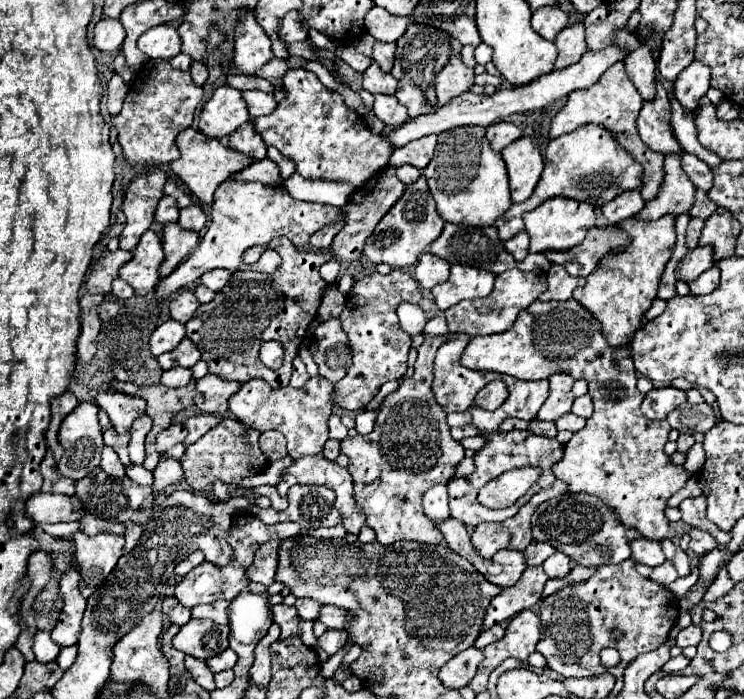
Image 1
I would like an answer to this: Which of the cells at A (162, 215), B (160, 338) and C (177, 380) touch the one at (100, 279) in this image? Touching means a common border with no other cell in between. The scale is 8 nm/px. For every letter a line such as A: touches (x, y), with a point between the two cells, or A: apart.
A: apart
B: apart
C: apart

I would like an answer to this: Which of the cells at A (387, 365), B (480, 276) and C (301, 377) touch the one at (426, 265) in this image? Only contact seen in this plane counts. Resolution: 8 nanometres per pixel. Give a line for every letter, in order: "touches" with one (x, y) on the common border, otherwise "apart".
A: touches (418, 283)
B: touches (445, 281)
C: apart

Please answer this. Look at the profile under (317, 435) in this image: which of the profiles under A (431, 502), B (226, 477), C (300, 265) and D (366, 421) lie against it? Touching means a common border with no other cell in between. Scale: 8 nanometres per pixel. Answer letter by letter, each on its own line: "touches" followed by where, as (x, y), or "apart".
A: apart
B: touches (248, 426)
C: touches (266, 381)
D: apart

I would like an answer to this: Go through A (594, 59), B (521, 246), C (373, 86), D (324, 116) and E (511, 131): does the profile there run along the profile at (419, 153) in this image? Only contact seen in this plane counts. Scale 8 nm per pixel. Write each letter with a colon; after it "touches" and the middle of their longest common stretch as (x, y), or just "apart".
A: touches (416, 139)
B: apart
C: apart
D: touches (390, 156)
E: apart

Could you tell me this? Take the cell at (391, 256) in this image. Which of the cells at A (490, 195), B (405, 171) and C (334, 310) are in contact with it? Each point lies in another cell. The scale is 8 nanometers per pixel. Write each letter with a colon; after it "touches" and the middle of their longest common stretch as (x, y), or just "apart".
A: touches (433, 199)
B: touches (414, 181)
C: apart

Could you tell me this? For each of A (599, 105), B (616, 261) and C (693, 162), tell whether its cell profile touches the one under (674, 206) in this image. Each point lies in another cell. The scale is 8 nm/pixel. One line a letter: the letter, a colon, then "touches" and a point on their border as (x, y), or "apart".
A: touches (661, 180)
B: touches (656, 218)
C: touches (686, 173)

